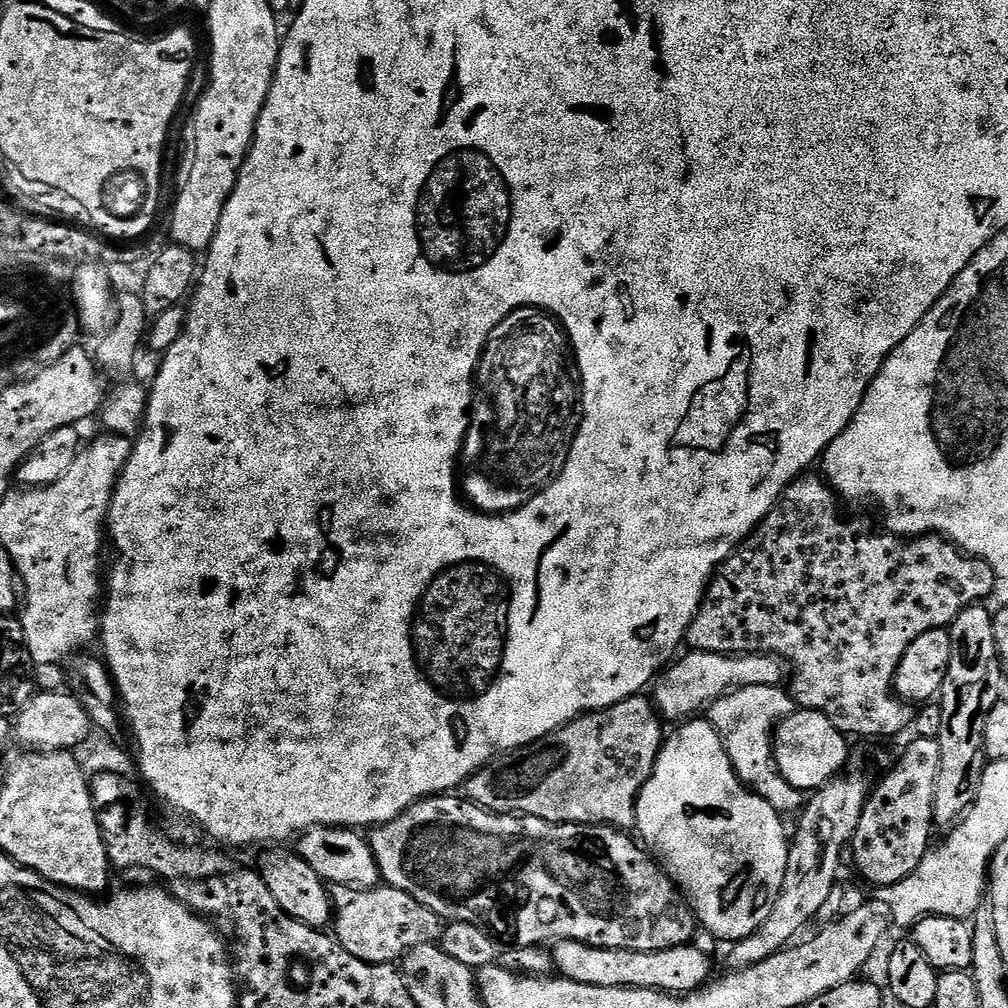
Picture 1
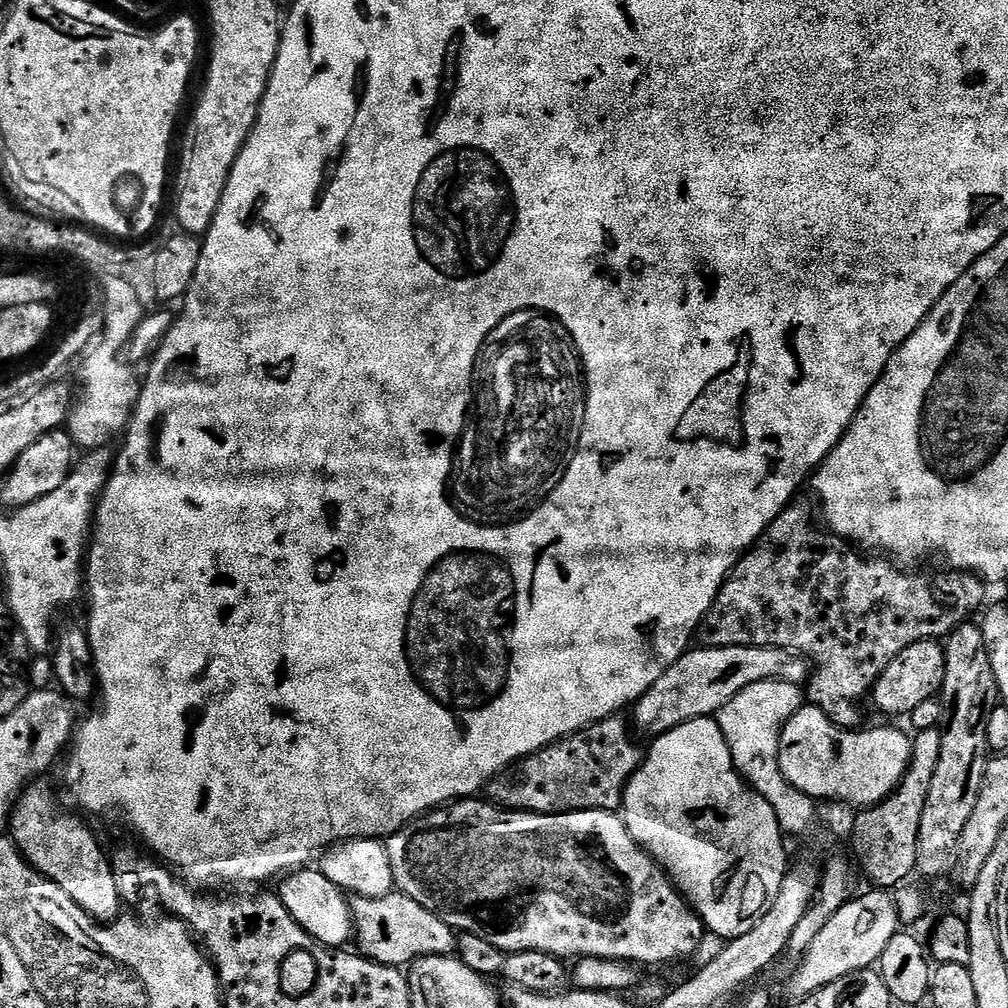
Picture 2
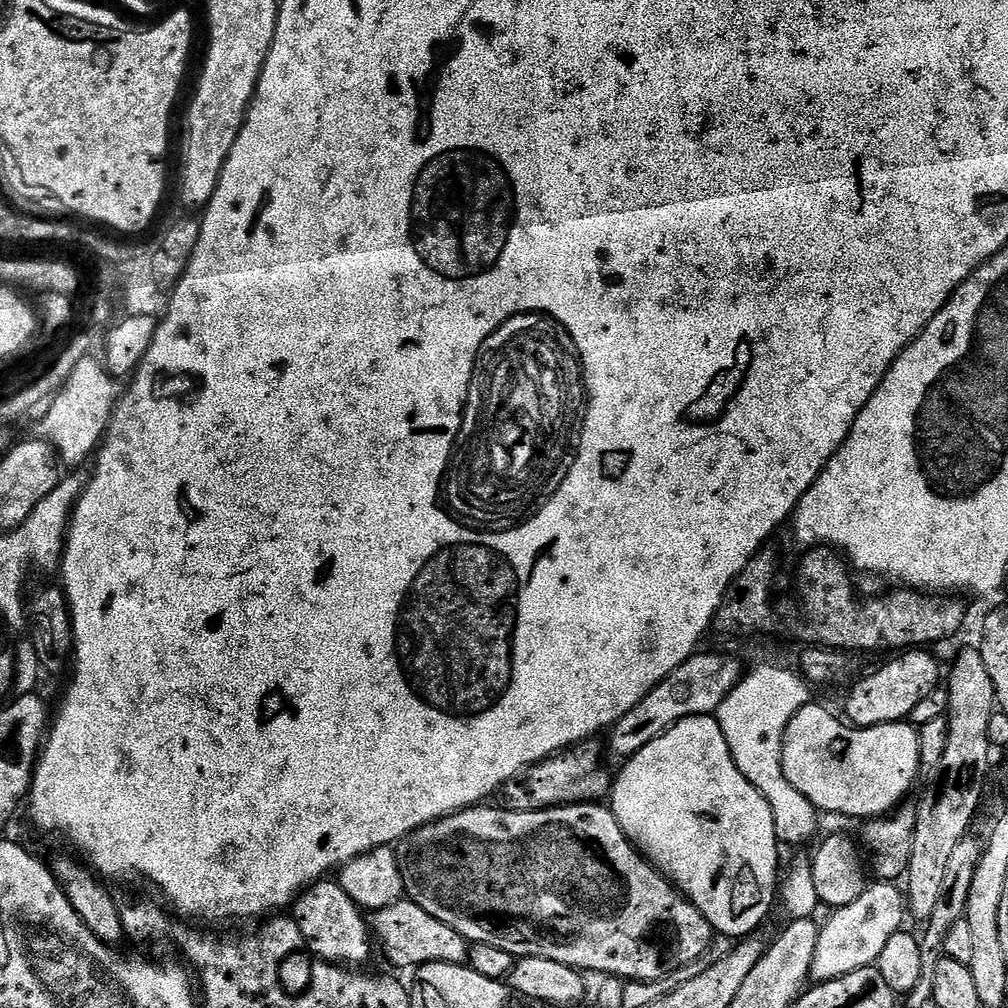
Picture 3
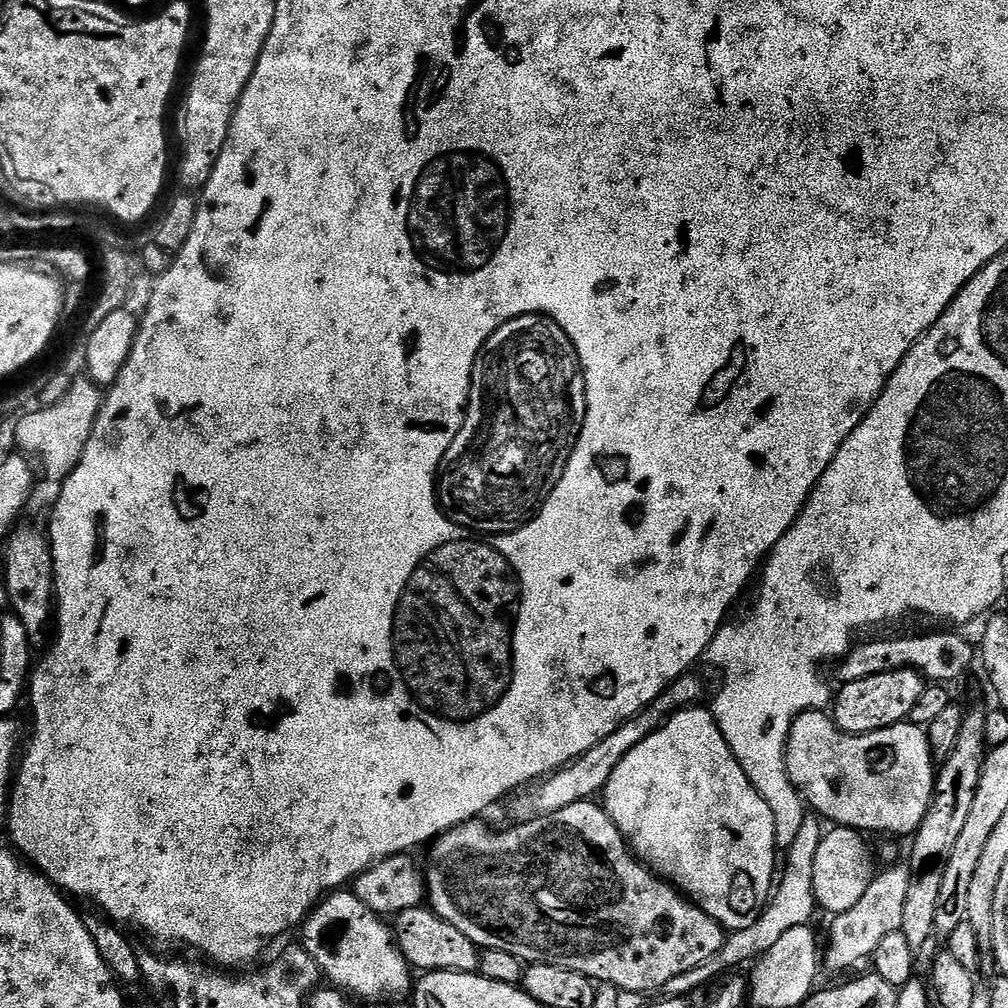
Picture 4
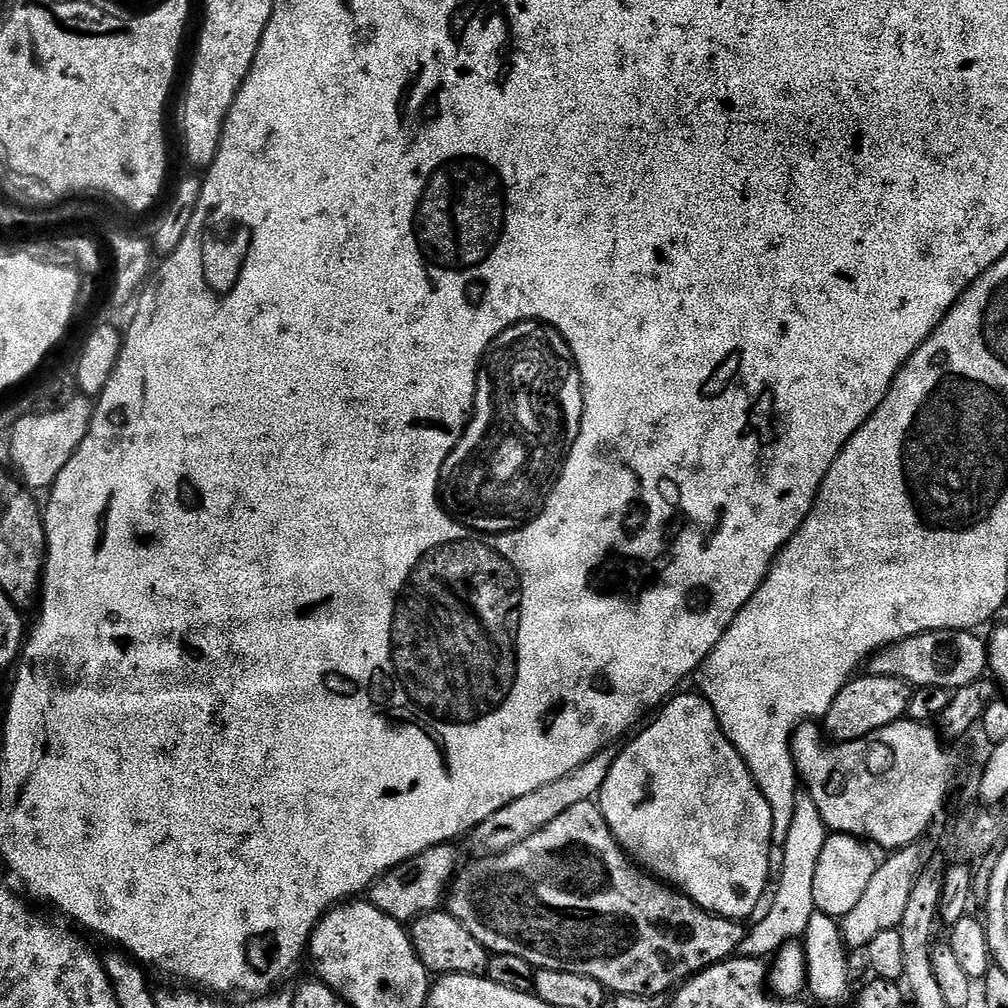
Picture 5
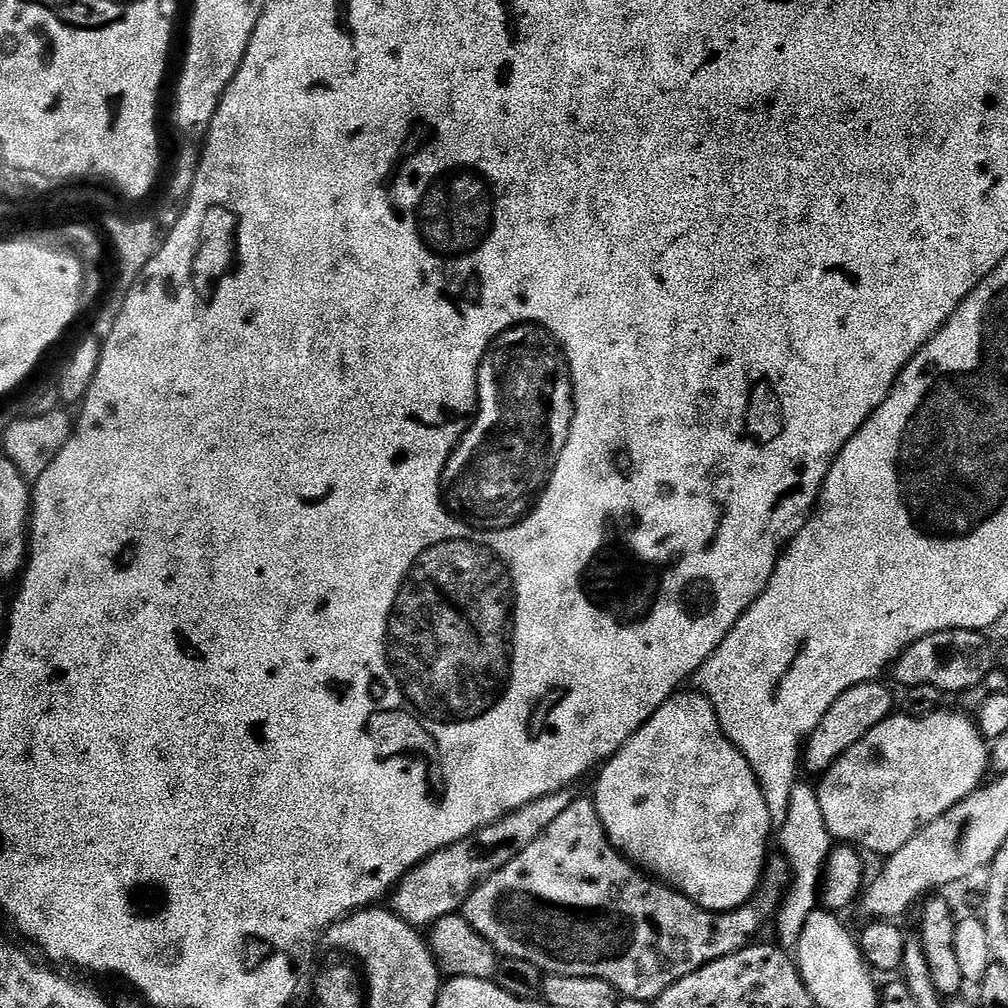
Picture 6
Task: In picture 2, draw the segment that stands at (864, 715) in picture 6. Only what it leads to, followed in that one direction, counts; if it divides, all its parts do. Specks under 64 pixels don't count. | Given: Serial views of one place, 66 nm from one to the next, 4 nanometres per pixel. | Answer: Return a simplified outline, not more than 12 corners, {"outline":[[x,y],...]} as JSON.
{"outline":[[939,639],[898,653],[870,701],[907,717],[941,695],[946,654]]}

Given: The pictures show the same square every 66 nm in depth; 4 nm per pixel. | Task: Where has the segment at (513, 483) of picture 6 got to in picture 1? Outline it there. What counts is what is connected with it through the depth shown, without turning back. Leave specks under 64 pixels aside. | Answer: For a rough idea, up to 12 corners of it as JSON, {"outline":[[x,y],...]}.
{"outline":[[518,308],[474,377],[462,492],[514,512],[580,426],[567,332]]}

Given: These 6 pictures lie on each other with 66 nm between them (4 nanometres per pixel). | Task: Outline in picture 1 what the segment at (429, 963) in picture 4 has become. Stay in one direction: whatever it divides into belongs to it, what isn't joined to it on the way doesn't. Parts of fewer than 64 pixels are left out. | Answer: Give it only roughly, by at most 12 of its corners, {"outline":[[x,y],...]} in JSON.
{"outline":[[333,884],[335,938],[362,962],[440,939],[402,890]]}

